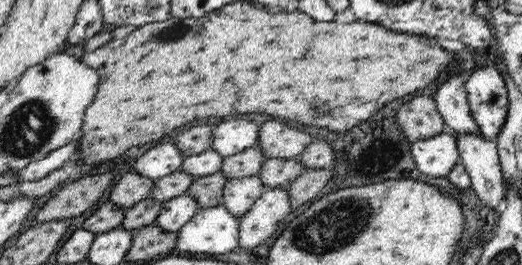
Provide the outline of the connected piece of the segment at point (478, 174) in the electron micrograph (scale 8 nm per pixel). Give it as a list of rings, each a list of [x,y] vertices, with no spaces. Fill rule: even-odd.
[[[454,133],[454,140],[456,140],[459,159],[471,177],[472,189],[476,191],[478,197],[486,203],[487,207],[496,209],[500,205],[500,201],[505,199],[504,184],[502,184],[504,183],[503,171],[497,144],[488,142],[486,137],[480,133]]]

